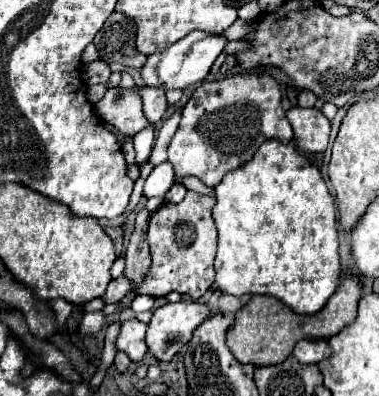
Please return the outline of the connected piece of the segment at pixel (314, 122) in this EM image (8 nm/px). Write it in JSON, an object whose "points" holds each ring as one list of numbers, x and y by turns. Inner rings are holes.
{"points":[[295,106,287,112,293,126,295,146,301,152,325,152,329,142,329,120,317,108]]}

